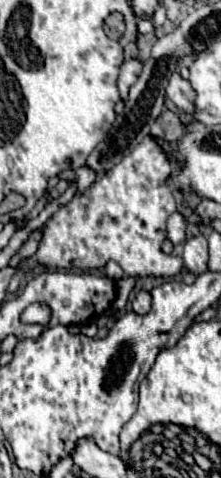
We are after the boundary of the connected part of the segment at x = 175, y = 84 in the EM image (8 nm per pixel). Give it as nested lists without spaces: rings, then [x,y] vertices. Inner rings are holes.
[[[173,72],[171,78],[169,78],[169,86],[167,86],[167,98],[181,110],[191,110],[193,106],[193,98],[195,98],[195,92],[191,90],[191,84],[181,78],[179,72]]]

